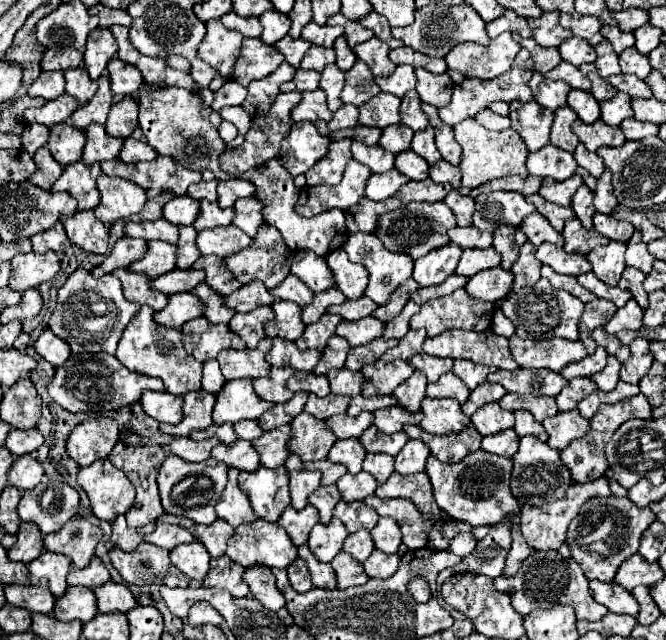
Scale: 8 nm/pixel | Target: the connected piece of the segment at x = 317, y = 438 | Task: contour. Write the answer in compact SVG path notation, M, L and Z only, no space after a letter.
M307 412L295 416L293 440L289 440L289 450L297 454L303 462L315 462L327 458L337 436L331 432L325 420L319 420Z

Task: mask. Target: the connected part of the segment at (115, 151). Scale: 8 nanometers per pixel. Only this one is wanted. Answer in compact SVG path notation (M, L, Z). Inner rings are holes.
M91 124L87 128L87 144L85 144L83 162L97 164L103 160L115 160L119 156L121 146L123 146L123 140L113 140L111 136L107 136L103 126Z

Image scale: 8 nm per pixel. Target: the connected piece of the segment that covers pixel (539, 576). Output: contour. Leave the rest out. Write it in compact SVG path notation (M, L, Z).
M549 550L549 552L537 552L521 564L517 576L513 578L495 578L495 588L503 594L507 594L513 602L513 608L527 616L535 608L551 608L555 604L567 604L573 606L577 612L577 618L581 620L601 620L609 610L601 604L597 604L589 592L589 580L581 572L581 566L573 558L561 558L559 552Z

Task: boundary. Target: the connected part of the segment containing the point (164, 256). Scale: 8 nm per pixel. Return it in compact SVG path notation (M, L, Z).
M157 240L149 242L149 252L143 260L129 266L129 270L143 272L149 278L157 278L175 268L177 268L177 248L165 242L157 242Z

